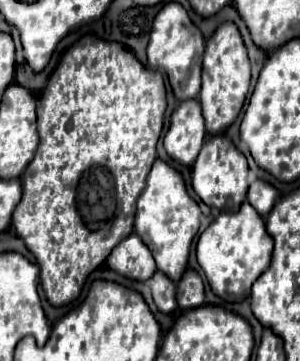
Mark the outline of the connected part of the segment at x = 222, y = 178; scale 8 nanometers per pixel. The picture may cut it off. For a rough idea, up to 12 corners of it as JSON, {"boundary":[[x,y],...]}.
{"boundary":[[213,135],[193,165],[193,191],[235,213],[249,189],[247,159]]}

